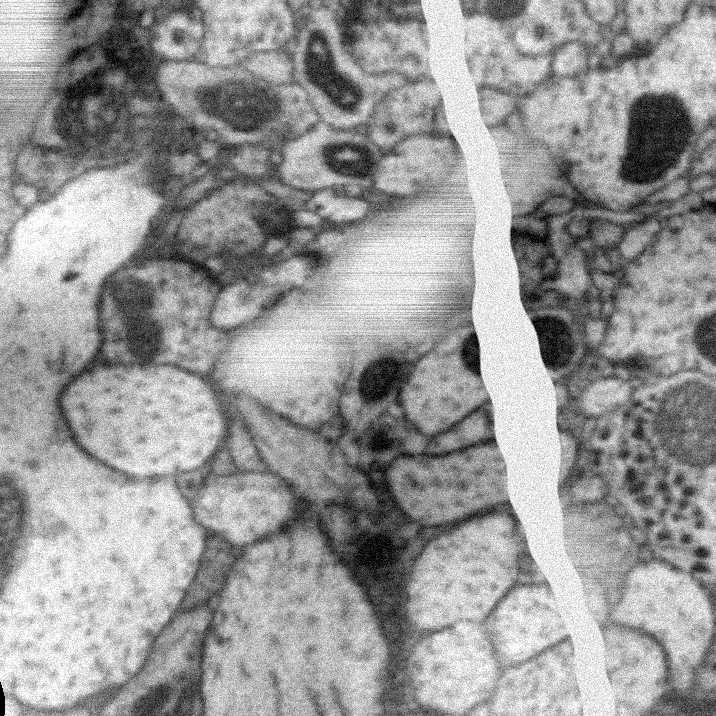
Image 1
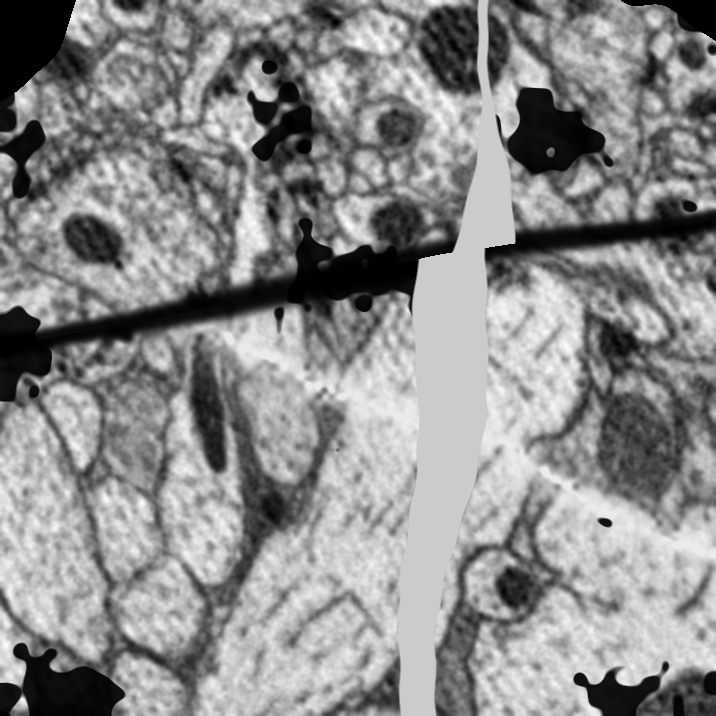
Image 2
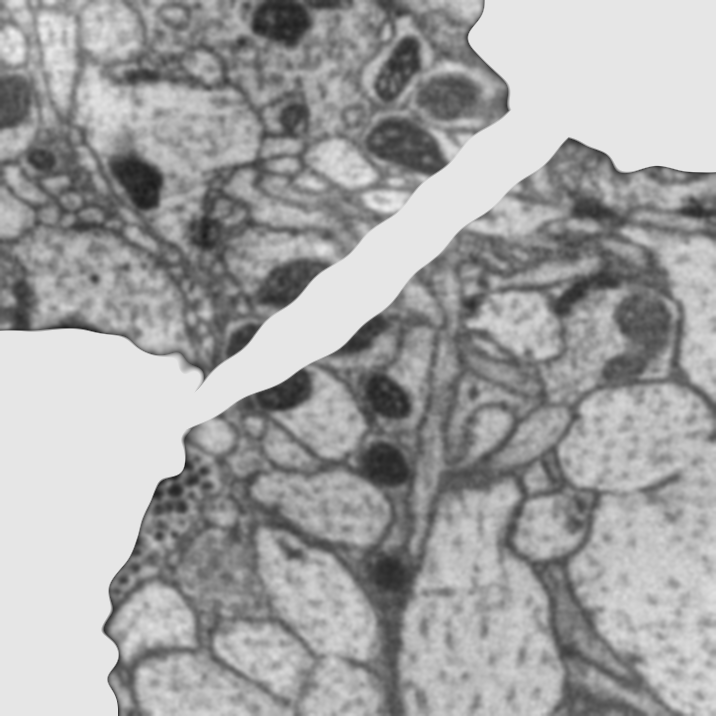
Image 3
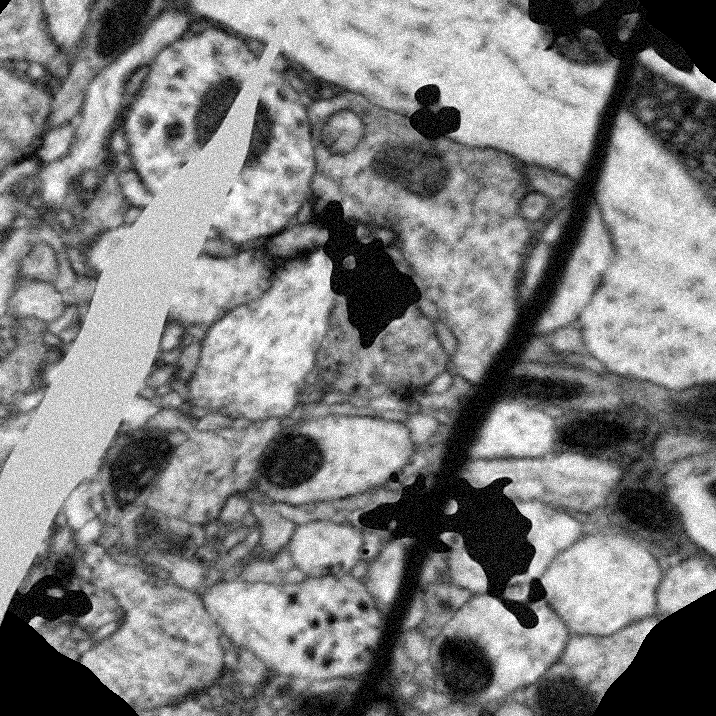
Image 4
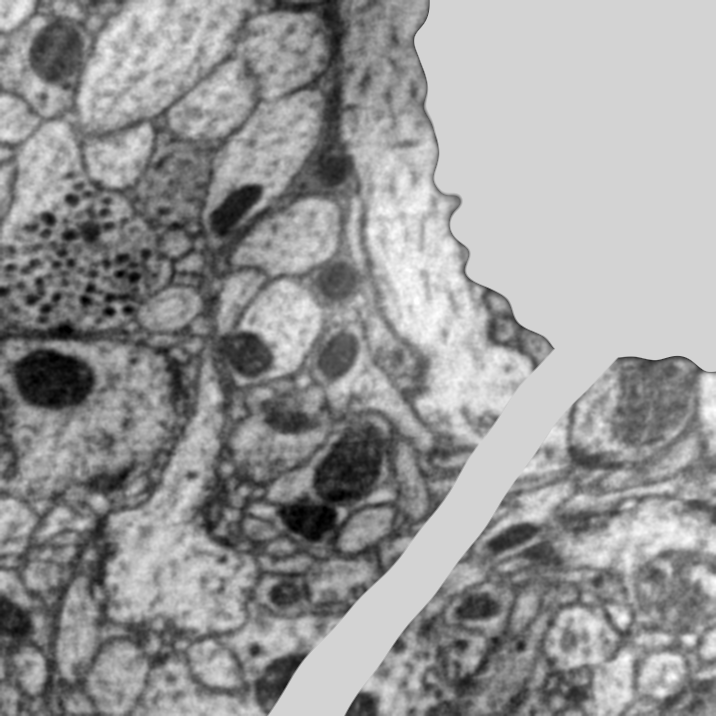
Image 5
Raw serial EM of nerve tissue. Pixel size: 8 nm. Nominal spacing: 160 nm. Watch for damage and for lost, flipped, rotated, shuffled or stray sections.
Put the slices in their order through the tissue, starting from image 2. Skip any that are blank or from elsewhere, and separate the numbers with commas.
2, 5, 3, 1, 4

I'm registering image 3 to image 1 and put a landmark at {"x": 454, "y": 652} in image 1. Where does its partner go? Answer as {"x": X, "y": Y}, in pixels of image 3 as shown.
{"x": 341, "y": 692}

